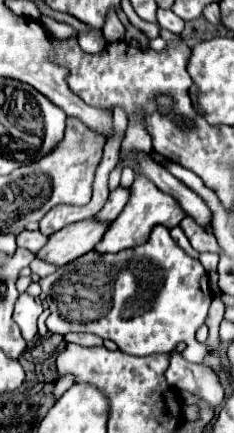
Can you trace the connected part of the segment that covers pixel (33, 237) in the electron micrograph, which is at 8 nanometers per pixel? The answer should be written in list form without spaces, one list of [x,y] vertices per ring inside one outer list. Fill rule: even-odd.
[[[26,230],[26,232],[22,232],[22,234],[16,236],[16,242],[18,242],[20,248],[26,248],[32,254],[38,254],[40,248],[44,248],[44,244],[48,242],[48,238],[44,234],[40,234],[40,232],[28,232]]]

